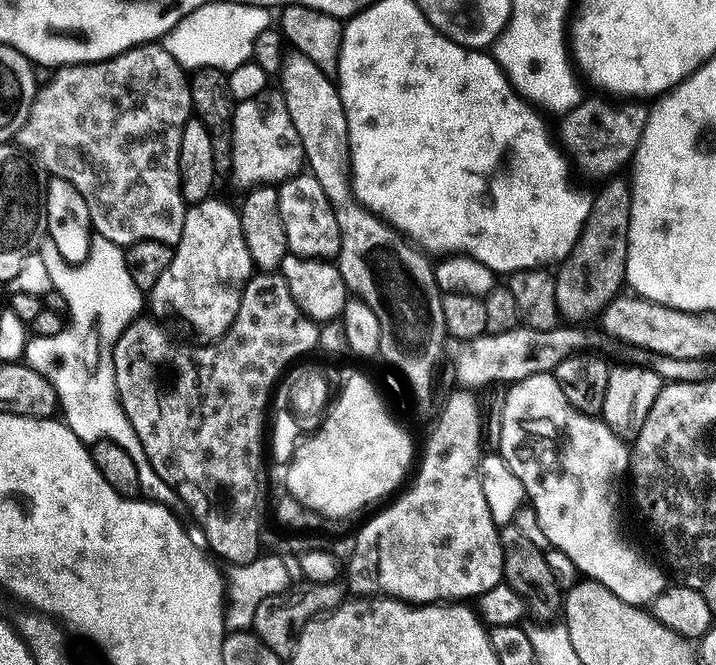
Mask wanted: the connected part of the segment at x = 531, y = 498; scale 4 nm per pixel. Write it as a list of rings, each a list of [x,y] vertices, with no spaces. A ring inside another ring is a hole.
[[[543,372],[525,380],[518,380],[507,389],[504,408],[499,409],[501,416],[501,436],[498,441],[498,455],[514,470],[518,482],[522,482],[527,503],[536,511],[537,524],[545,535],[546,541],[555,551],[566,554],[574,562],[581,577],[596,580],[606,590],[618,594],[622,602],[637,606],[651,605],[659,592],[664,591],[664,576],[652,564],[647,564],[620,533],[616,521],[616,503],[620,492],[616,489],[616,476],[629,471],[630,448],[619,440],[604,424],[603,419],[577,412],[575,406],[562,394],[555,375]]]

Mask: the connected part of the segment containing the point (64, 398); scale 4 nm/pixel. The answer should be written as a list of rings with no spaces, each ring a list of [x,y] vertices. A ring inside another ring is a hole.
[[[70,322],[64,332],[59,332],[56,335],[50,335],[47,338],[41,336],[29,337],[22,358],[32,370],[37,371],[54,386],[62,418],[80,441],[89,446],[96,444],[98,441],[114,441],[118,446],[122,446],[130,454],[134,466],[138,469],[141,495],[156,504],[166,505],[170,509],[178,510],[183,507],[183,500],[177,494],[176,488],[168,480],[164,480],[154,470],[154,466],[150,464],[150,458],[145,453],[141,439],[137,437],[137,432],[133,430],[133,426],[126,418],[124,408],[120,404],[113,360],[113,350],[116,348],[119,337],[112,336],[112,340],[108,340],[108,332],[104,332],[104,340],[100,340],[100,328],[80,328],[80,324]]]

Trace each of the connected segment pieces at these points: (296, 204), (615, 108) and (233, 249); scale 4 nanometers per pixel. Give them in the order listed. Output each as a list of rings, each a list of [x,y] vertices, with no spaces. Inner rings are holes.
[[[307,170],[301,171],[299,176],[292,176],[279,185],[276,193],[278,194],[278,214],[282,218],[282,230],[286,230],[289,253],[302,258],[335,261],[340,255],[338,218],[334,218],[334,210],[326,198],[326,193],[322,191],[322,186],[318,186],[318,178],[314,178]]]
[[[600,98],[604,100],[588,100],[581,99],[578,106],[574,106],[569,112],[563,113],[559,117],[560,120],[560,140],[558,136],[558,144],[562,149],[565,157],[574,165],[584,176],[589,176],[595,182],[603,182],[609,178],[615,177],[617,174],[629,167],[632,163],[632,157],[636,155],[636,147],[642,138],[642,131],[646,126],[646,118],[648,117],[647,105],[640,105],[640,102],[613,102],[608,98]]]
[[[209,198],[185,207],[182,238],[178,238],[173,247],[170,266],[166,266],[162,278],[154,282],[150,293],[150,308],[152,304],[157,317],[173,312],[204,342],[215,342],[230,330],[238,314],[244,288],[254,275],[239,211],[226,201],[216,199]]]

